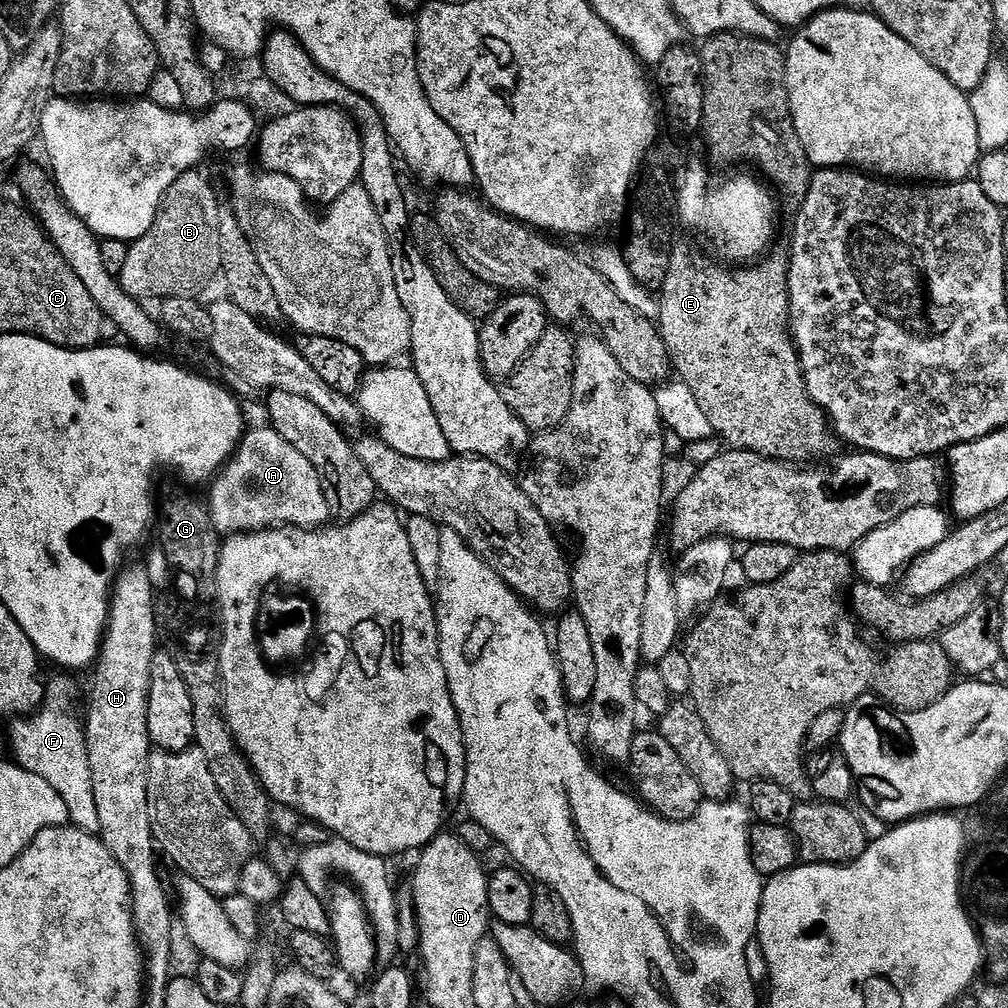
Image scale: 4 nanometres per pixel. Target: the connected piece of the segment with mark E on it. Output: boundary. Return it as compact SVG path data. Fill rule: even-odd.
M673 247L668 258L664 284L658 290L660 303L658 327L660 337L664 339L664 345L668 348L671 367L674 372L677 372L675 375L682 378L683 382L688 384L690 390L693 391L698 405L710 420L713 433L724 444L728 443L725 445L736 450L753 452L771 460L783 460L785 464L800 466L808 462L804 460L812 460L815 456L830 455L835 450L836 444L838 445L838 437L830 427L830 421L825 412L808 398L808 391L804 385L804 372L800 369L800 355L796 352L796 345L792 342L788 319L788 256L784 254L782 256L772 255L765 255L763 259L751 266L719 266L720 268L715 268L708 260L695 260L690 249Z

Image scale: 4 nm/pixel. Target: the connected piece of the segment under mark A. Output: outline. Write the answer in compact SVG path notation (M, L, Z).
M270 426L264 428L256 428L245 431L243 440L236 447L236 451L232 453L232 459L225 463L220 469L218 475L211 481L212 497L207 497L206 503L212 513L212 525L216 527L217 532L221 534L239 534L241 532L262 532L266 528L279 528L287 526L289 528L319 528L327 525L330 520L328 503L326 502L326 494L322 494L322 481L318 478L318 470L314 470L314 466L310 466L310 462L302 454L298 454L298 450L294 450L294 446L290 446L290 442L286 442L286 438L282 438L282 434L278 434Z

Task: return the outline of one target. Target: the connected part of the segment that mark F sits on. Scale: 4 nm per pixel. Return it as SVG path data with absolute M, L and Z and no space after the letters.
M64 692L47 693L46 699L35 712L11 721L7 729L6 740L10 748L10 756L21 768L30 770L30 774L38 774L38 778L46 778L50 786L58 794L62 794L62 802L66 802L71 823L87 832L99 833L98 806L94 803L94 782L90 774L90 758L88 757L88 740L84 737L84 724L76 721L72 713L72 700Z

